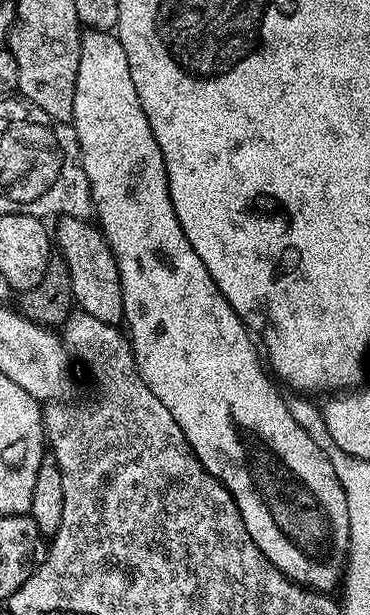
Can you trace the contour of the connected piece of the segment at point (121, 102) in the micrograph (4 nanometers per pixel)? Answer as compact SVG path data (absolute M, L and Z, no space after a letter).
M88 30L83 33L80 42L80 57L78 58L78 82L74 86L74 114L70 123L75 128L76 137L80 143L80 161L92 191L95 219L98 221L98 227L103 232L104 240L110 246L118 266L118 274L122 282L123 323L128 324L126 332L130 337L136 371L140 373L145 386L152 391L154 398L158 398L158 402L162 402L162 406L166 406L166 410L170 410L170 414L174 414L174 422L178 422L182 434L186 434L186 442L190 442L194 454L200 459L205 470L214 478L221 480L226 486L226 490L232 495L238 510L242 514L242 522L246 526L250 538L254 538L258 550L262 550L262 554L268 561L279 569L284 576L305 588L311 588L325 594L331 593L333 591L331 588L339 589L348 562L348 543L350 542L350 514L346 506L344 487L338 482L338 474L334 470L327 451L320 448L318 442L314 442L314 438L310 438L308 428L296 421L296 416L288 409L283 394L272 385L273 377L266 371L266 364L262 359L262 352L257 341L256 344L252 341L253 333L250 331L249 325L240 319L237 312L230 306L230 302L226 302L226 298L218 290L214 278L210 278L210 270L206 270L202 258L198 258L198 254L194 254L194 246L190 246L186 234L182 234L182 226L178 222L178 214L174 214L174 202L170 198L168 175L162 158L162 150L158 150L154 130L150 130L150 122L142 110L138 90L134 90L134 78L130 78L130 62L126 62L126 50L122 50L122 42L119 36L112 32Z

